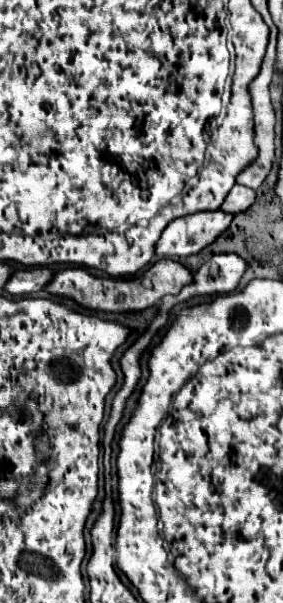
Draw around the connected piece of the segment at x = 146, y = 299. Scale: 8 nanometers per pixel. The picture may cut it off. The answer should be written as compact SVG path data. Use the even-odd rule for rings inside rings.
M159 259L149 269L135 277L125 279L113 279L113 277L95 277L89 275L85 269L79 267L65 267L55 273L55 279L47 285L45 291L57 295L57 297L69 297L77 305L91 309L91 311L103 311L103 313L125 313L125 311L143 311L147 307L153 307L159 303L165 295L177 295L185 283L191 283L191 273L177 261L171 259Z

